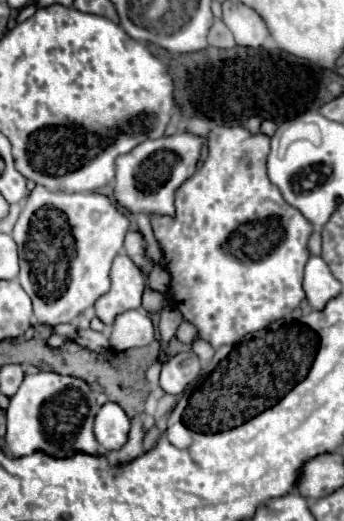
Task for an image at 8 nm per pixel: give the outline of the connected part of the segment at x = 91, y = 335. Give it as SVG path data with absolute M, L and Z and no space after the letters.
M80 329L76 343L86 347L86 349L90 349L90 351L104 351L104 349L108 349L106 333L98 333L98 331L92 331L92 329Z

